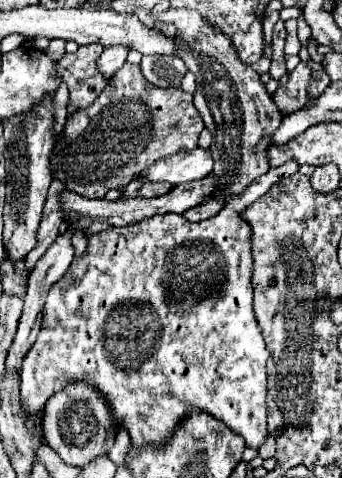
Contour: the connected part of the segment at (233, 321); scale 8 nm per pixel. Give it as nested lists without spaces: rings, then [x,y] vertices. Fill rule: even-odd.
[[[296,160],[278,168],[270,166],[242,196],[232,196],[216,216],[196,224],[184,216],[166,214],[146,218],[140,224],[86,234],[86,254],[74,258],[62,280],[50,288],[38,340],[22,362],[20,392],[22,404],[30,412],[28,426],[34,426],[34,414],[44,408],[54,392],[64,390],[68,382],[88,380],[108,398],[114,424],[128,428],[134,446],[168,442],[184,414],[200,408],[240,434],[248,448],[260,448],[268,436],[266,360],[270,352],[252,310],[252,232],[240,216],[274,182],[292,176],[296,170]]]

